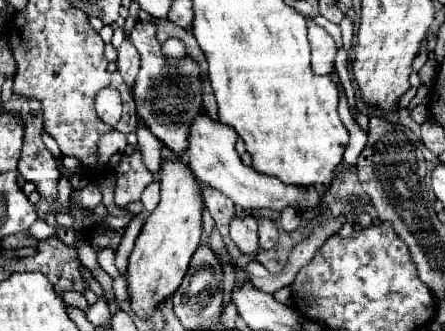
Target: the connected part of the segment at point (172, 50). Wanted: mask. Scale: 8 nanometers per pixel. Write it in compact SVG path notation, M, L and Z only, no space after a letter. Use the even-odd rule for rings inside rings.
M168 37L164 43L162 43L162 53L168 61L180 61L184 57L188 57L188 51L186 51L186 45L180 37Z

